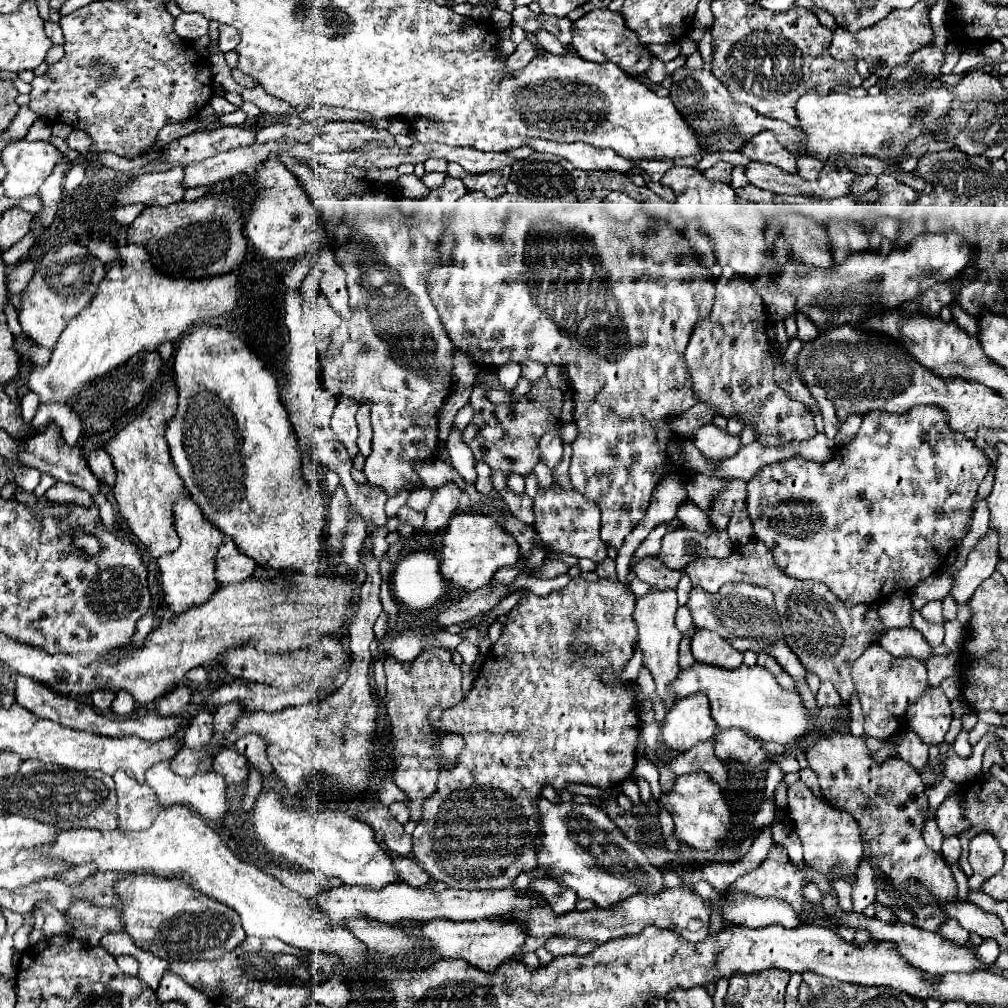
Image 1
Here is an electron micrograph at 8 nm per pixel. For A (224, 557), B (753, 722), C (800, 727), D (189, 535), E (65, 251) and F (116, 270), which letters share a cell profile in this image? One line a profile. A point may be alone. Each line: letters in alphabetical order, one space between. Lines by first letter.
A
B C
D
E
F

